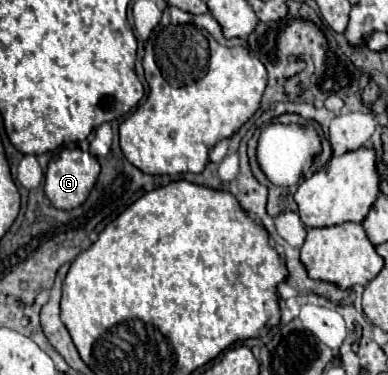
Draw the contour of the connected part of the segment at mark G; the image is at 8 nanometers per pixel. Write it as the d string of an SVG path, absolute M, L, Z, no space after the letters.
M64 148L58 158L48 164L44 192L60 210L72 210L84 204L100 174L96 156L80 148Z

